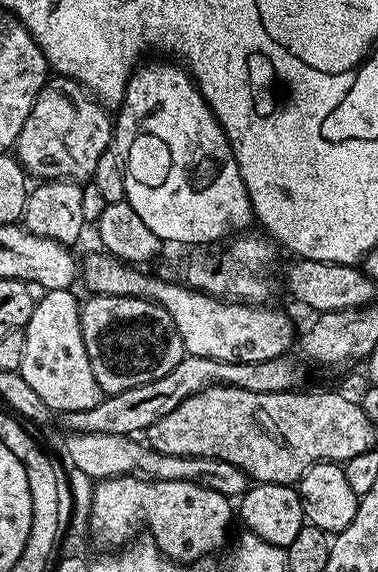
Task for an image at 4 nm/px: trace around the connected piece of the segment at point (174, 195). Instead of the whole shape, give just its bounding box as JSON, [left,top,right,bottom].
[115,63,254,242]

